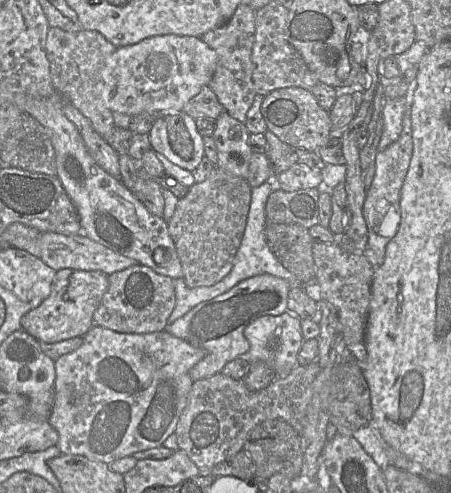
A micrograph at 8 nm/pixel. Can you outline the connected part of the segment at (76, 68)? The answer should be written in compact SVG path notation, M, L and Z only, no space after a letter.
M50 27L46 40L46 55L50 63L52 84L56 91L73 104L91 123L101 137L109 137L114 127L113 112L107 108L100 96L100 73L106 60L116 47L100 32L81 29L77 32Z

